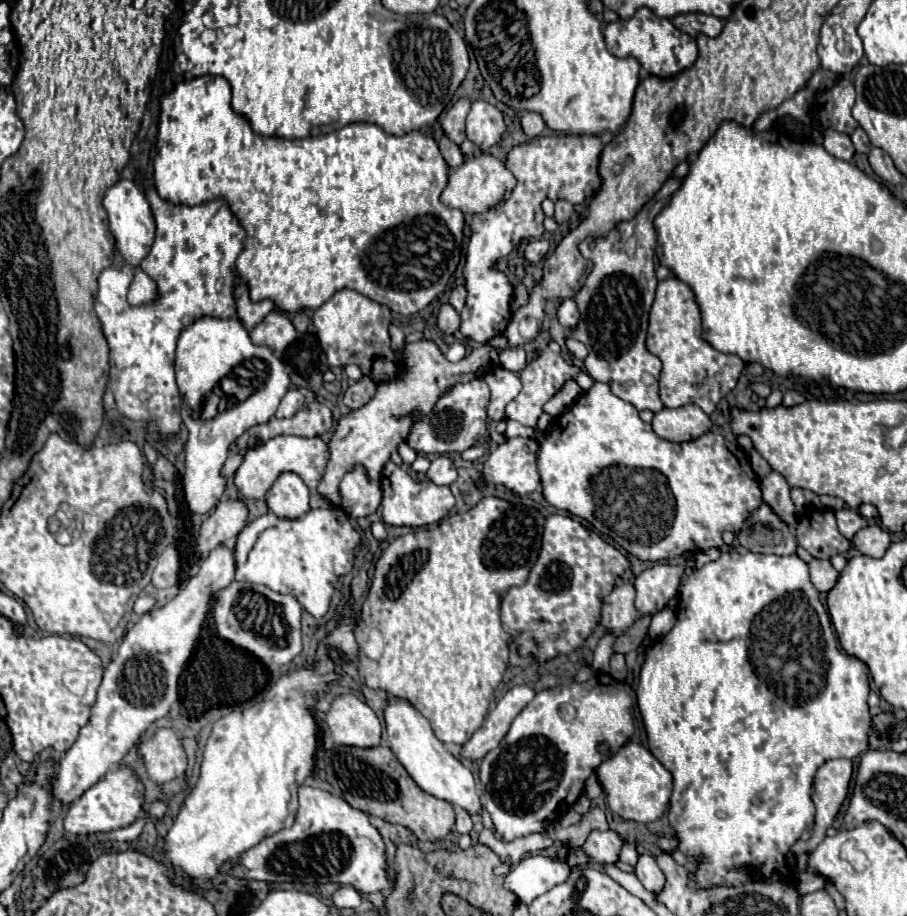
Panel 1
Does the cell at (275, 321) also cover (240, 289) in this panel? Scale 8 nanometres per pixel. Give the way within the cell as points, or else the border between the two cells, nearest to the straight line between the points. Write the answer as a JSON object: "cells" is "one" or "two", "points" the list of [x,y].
{"cells":"two","points":[[249,331],[252,331],[258,324],[260,324],[260,322],[262,322],[262,320],[264,320],[264,318],[270,312],[273,312],[275,309]]}

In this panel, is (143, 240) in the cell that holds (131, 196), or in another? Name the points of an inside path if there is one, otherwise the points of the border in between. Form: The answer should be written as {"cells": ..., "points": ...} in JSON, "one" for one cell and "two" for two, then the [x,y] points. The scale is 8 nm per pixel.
{"cells":"one","points":[[137,208],[131,227]]}

